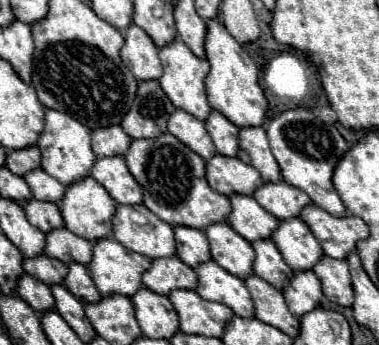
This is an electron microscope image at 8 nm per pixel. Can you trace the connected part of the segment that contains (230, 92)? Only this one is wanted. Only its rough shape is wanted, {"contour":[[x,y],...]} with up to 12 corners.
{"contour":[[207,21],[209,105],[237,127],[263,125],[253,59]]}

